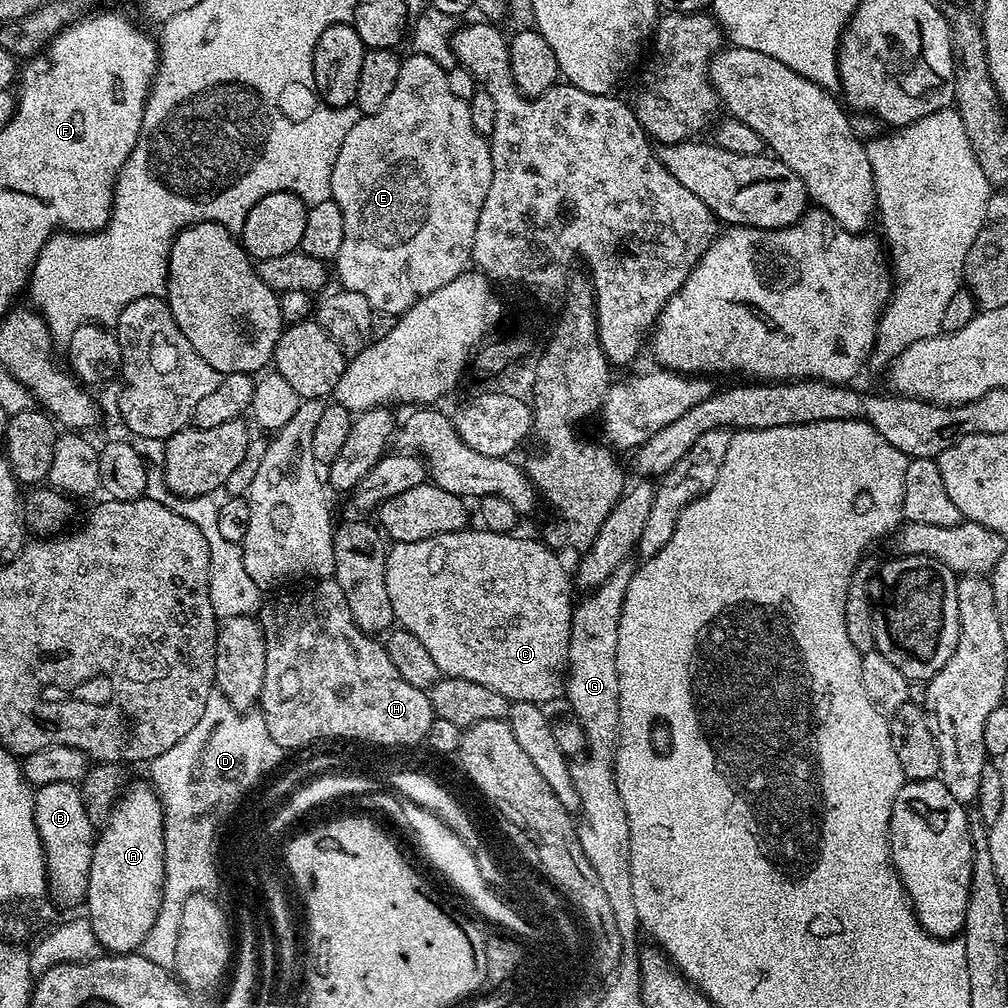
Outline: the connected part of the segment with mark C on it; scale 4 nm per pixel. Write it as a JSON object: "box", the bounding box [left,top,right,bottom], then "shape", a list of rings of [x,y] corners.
{"box":[384,530,573,705],"shape":[[[465,530],[462,532],[443,532],[437,536],[431,536],[418,542],[406,542],[405,544],[393,543],[387,549],[384,557],[384,569],[386,570],[386,594],[390,594],[390,606],[396,615],[395,623],[405,628],[422,646],[426,646],[426,654],[434,658],[438,670],[444,676],[457,676],[466,678],[470,682],[478,682],[478,686],[486,686],[490,690],[498,690],[509,702],[525,700],[535,704],[547,705],[547,700],[561,699],[566,688],[566,673],[568,666],[568,647],[570,646],[570,634],[572,633],[572,600],[573,585],[570,583],[570,572],[564,569],[564,564],[559,560],[557,553],[547,544],[536,540],[523,540],[517,534],[506,532],[492,533],[485,530]]]}

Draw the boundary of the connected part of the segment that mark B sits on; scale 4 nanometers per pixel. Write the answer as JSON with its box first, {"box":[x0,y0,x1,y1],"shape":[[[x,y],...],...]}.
{"box":[34,782,94,905],"shape":[[[50,782],[34,792],[34,822],[44,847],[44,869],[48,871],[48,894],[57,905],[83,905],[88,895],[94,829],[86,814],[82,794],[76,784]]]}

